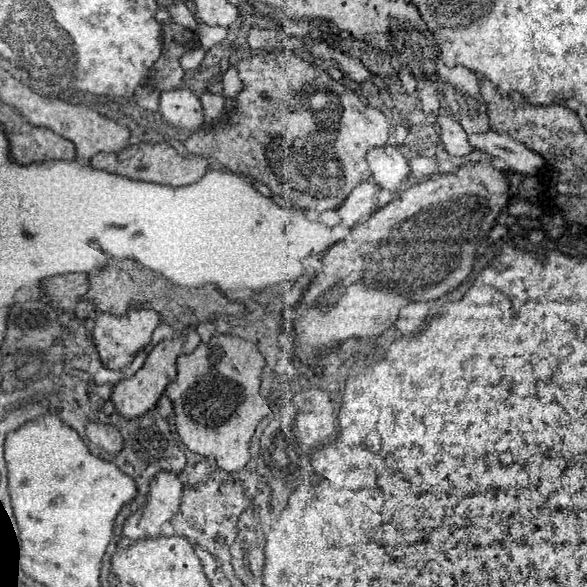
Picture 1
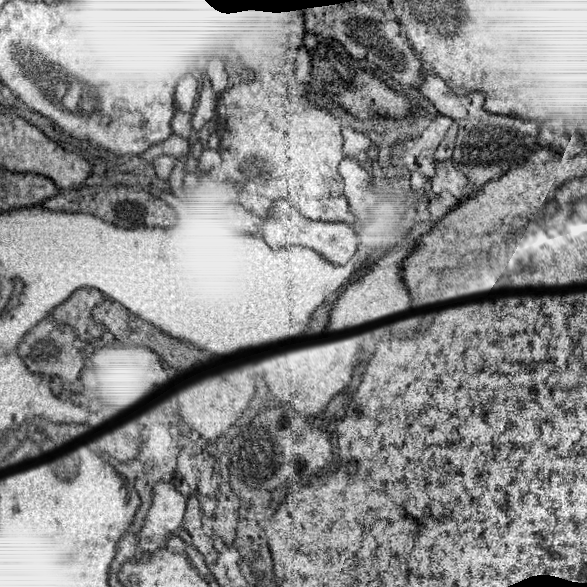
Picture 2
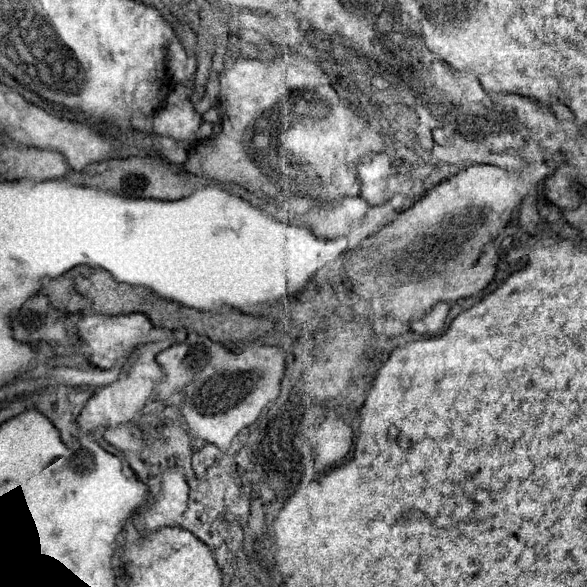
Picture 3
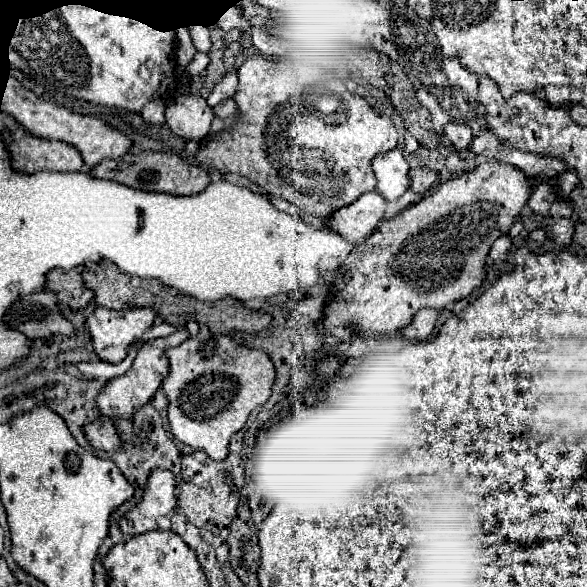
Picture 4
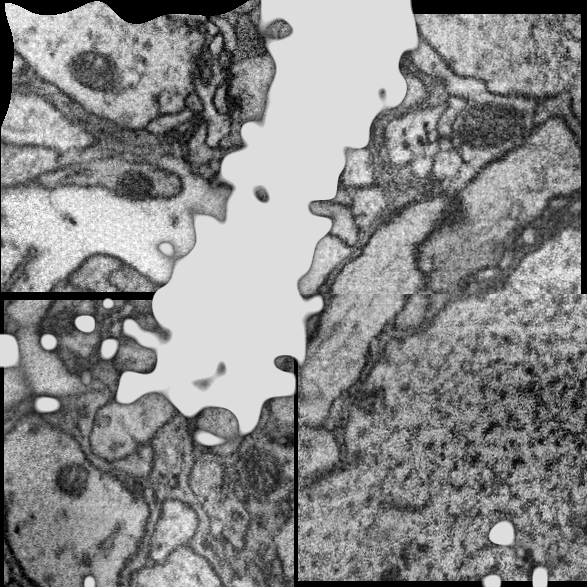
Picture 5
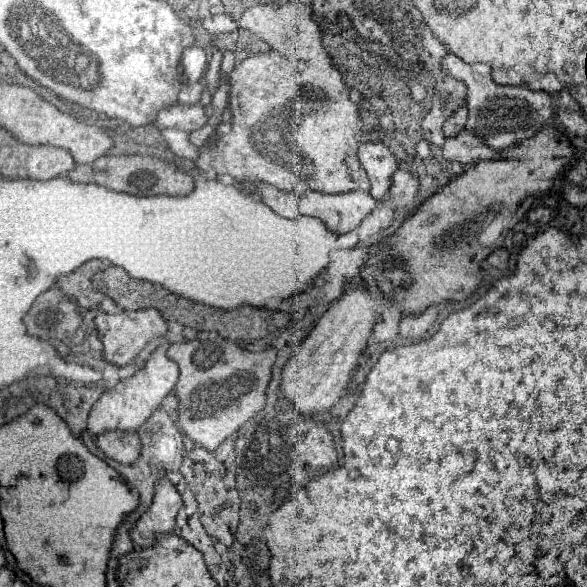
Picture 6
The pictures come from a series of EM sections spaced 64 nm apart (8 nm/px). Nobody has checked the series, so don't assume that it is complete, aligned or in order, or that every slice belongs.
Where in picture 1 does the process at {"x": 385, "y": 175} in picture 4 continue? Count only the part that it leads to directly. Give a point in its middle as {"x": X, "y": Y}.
{"x": 390, "y": 168}

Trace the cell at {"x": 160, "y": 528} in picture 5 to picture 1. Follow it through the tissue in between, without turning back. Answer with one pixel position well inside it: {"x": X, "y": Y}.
{"x": 163, "y": 501}

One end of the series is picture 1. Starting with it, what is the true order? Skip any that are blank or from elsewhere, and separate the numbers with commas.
1, 4, 3, 6, 2, 5

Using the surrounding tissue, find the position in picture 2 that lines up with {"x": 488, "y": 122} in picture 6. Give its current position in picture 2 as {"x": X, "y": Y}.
{"x": 479, "y": 154}

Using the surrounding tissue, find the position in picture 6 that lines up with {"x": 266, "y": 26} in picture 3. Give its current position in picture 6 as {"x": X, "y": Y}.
{"x": 277, "y": 21}

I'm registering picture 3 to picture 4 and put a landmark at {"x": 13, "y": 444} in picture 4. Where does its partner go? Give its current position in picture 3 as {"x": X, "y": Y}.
{"x": 2, "y": 449}

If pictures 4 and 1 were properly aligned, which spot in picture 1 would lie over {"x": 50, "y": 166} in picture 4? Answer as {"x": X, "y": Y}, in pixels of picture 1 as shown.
{"x": 41, "y": 158}

